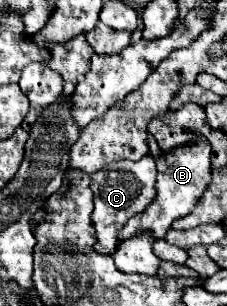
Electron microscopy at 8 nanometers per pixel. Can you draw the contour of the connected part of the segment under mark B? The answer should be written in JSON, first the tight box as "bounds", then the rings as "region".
{"bounds":[119,140,211,242],"region":[[[203,140],[197,144],[189,144],[183,148],[177,148],[173,154],[165,154],[157,158],[157,198],[147,206],[145,212],[133,216],[123,230],[119,232],[119,242],[129,240],[131,236],[137,236],[139,232],[151,232],[151,236],[155,236],[155,240],[165,238],[165,232],[171,228],[171,224],[183,216],[187,216],[199,196],[203,196],[205,188],[211,182],[211,164],[209,164],[209,154],[211,154],[211,146]]]}

